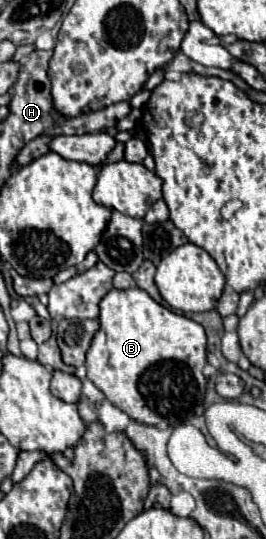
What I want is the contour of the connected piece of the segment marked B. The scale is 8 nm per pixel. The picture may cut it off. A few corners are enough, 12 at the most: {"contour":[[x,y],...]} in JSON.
{"contour":[[112,288],[86,378],[140,424],[200,410],[206,332]]}

